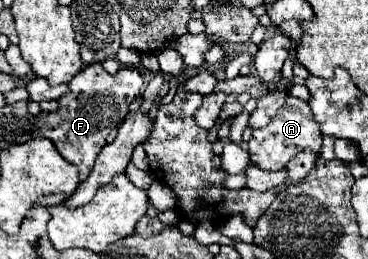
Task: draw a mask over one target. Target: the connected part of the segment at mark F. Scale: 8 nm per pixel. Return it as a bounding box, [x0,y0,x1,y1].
[35,64,143,182]

